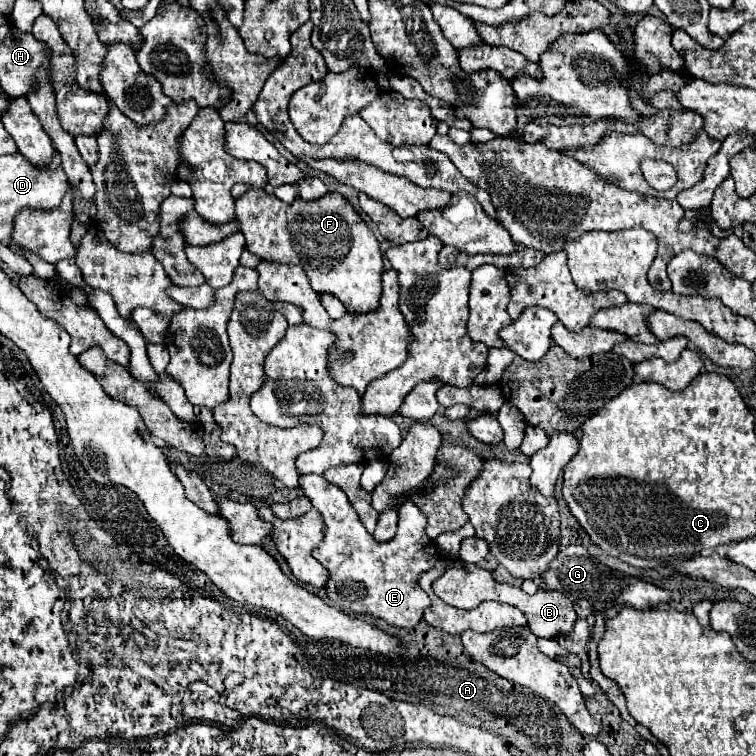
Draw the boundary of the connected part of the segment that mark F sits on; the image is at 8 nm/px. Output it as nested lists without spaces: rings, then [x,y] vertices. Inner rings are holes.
[[[256,189],[256,191],[247,191],[244,196],[236,199],[235,215],[240,221],[240,229],[246,237],[246,247],[250,253],[256,253],[264,261],[302,265],[314,291],[336,295],[350,313],[368,313],[368,311],[378,309],[380,277],[384,271],[382,261],[380,261],[380,245],[374,233],[370,231],[370,227],[362,221],[362,217],[354,211],[354,207],[340,193],[326,193],[324,197],[316,201],[304,201],[296,197],[292,205],[286,205],[274,194],[268,194],[263,189]]]

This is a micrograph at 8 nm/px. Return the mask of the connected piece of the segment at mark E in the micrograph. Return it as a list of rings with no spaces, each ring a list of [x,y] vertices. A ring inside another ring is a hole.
[[[301,475],[299,485],[314,509],[320,511],[326,523],[326,537],[312,555],[328,567],[330,581],[326,585],[332,603],[346,613],[366,613],[384,619],[390,625],[412,629],[420,623],[424,609],[431,604],[426,591],[416,583],[422,571],[436,565],[436,545],[426,535],[426,515],[412,499],[398,505],[398,533],[390,541],[376,541],[362,527],[358,513],[350,505],[340,487],[326,483],[322,475]],[[374,555],[374,559],[372,559]],[[404,571],[404,573],[402,573]],[[378,577],[378,581],[376,581]]]

